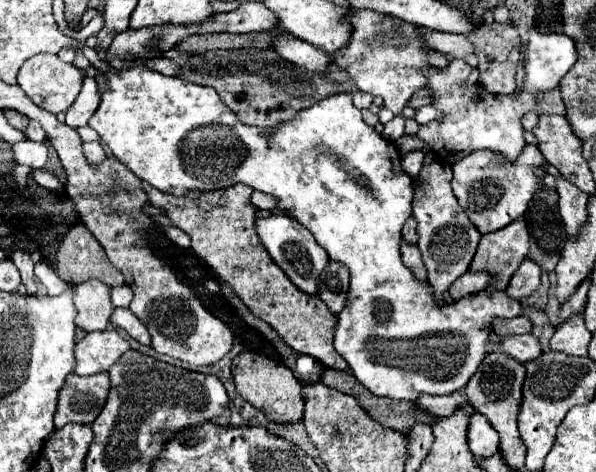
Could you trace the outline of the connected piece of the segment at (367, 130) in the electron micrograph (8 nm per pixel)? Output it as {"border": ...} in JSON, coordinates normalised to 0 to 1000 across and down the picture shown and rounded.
{"border":[[[228,138],[218,146],[181,146],[178,155],[181,167],[181,189],[174,193],[171,218],[161,231],[161,239],[151,252],[151,269],[164,278],[168,299],[178,303],[188,320],[191,333],[198,333],[232,379],[252,388],[255,396],[262,396],[272,409],[285,409],[285,413],[312,413],[319,405],[359,405],[359,400],[379,400],[389,396],[396,388],[409,388],[419,392],[426,400],[440,400],[450,413],[460,413],[470,430],[473,443],[497,460],[513,485],[520,485],[534,511],[537,523],[544,523],[554,540],[557,553],[567,553],[574,561],[584,566],[587,574],[587,617],[584,617],[584,642],[577,650],[577,659],[567,667],[567,689],[564,689],[564,710],[560,710],[560,735],[564,744],[584,765],[591,790],[597,794],[597,803],[628,837],[634,841],[654,841],[654,845],[671,845],[671,850],[698,850],[708,833],[721,833],[721,837],[755,837],[762,828],[772,828],[782,820],[785,803],[799,790],[802,773],[809,769],[809,761],[819,752],[819,710],[826,701],[826,680],[832,672],[839,676],[856,676],[876,663],[876,642],[869,633],[859,633],[849,625],[849,617],[805,617],[805,621],[787,625],[762,642],[745,642],[735,646],[728,633],[728,617],[721,608],[718,595],[701,595],[691,574],[674,557],[671,549],[671,485],[678,477],[678,468],[691,456],[691,379],[685,371],[678,371],[678,358],[671,354],[671,328],[661,324],[661,303],[644,294],[641,286],[634,286],[621,265],[616,265],[607,252],[607,239],[599,231],[591,214],[587,197],[570,197],[557,201],[554,210],[540,210],[537,218],[523,222],[520,235],[507,235],[497,252],[490,252],[490,261],[477,261],[473,269],[466,269],[466,278],[436,278],[433,269],[409,269],[393,244],[389,235],[383,235],[383,227],[376,227],[376,214],[362,201],[362,193],[352,193],[352,184],[339,184],[332,176],[322,172],[309,172],[299,163],[279,163],[265,150],[255,150],[242,138]]]}

